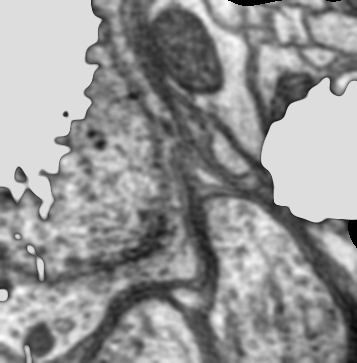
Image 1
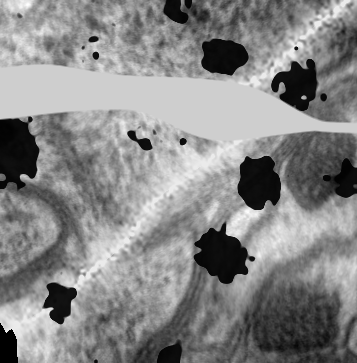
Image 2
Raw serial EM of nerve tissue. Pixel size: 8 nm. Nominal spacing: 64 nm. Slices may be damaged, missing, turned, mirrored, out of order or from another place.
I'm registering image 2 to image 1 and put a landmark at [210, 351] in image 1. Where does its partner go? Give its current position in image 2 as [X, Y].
[34, 271]

